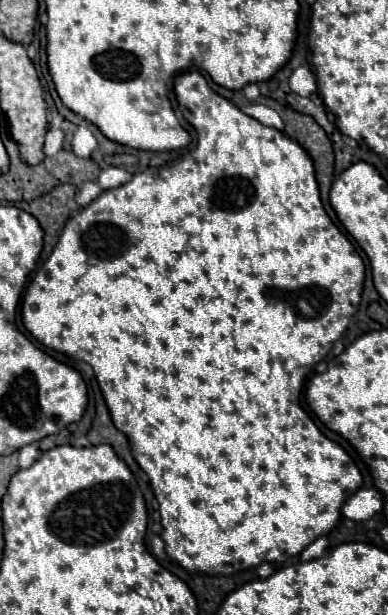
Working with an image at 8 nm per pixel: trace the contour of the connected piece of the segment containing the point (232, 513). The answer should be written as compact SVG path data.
M196 70L180 74L174 80L174 92L180 112L196 128L196 148L182 160L173 160L160 168L148 168L136 174L130 182L104 190L92 204L82 208L80 214L70 218L54 252L26 288L22 320L32 336L44 346L64 352L76 360L84 360L94 368L112 422L128 436L134 458L148 474L154 488L160 504L164 526L162 540L166 542L168 556L186 570L234 574L264 562L280 566L298 556L308 544L337 526L344 500L362 486L362 474L354 458L340 444L320 432L302 408L300 394L314 366L332 350L334 342L346 330L352 314L358 310L366 268L352 242L326 214L312 158L304 148L300 148L300 144L296 144L296 140L238 110L230 100L216 94L208 86L208 80Z

